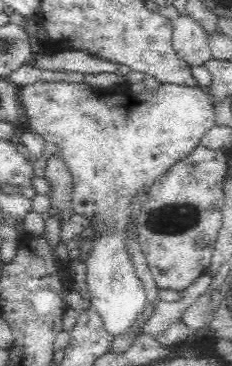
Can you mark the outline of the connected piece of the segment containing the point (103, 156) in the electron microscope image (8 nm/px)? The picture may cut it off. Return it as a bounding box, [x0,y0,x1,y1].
[20,81,215,342]

